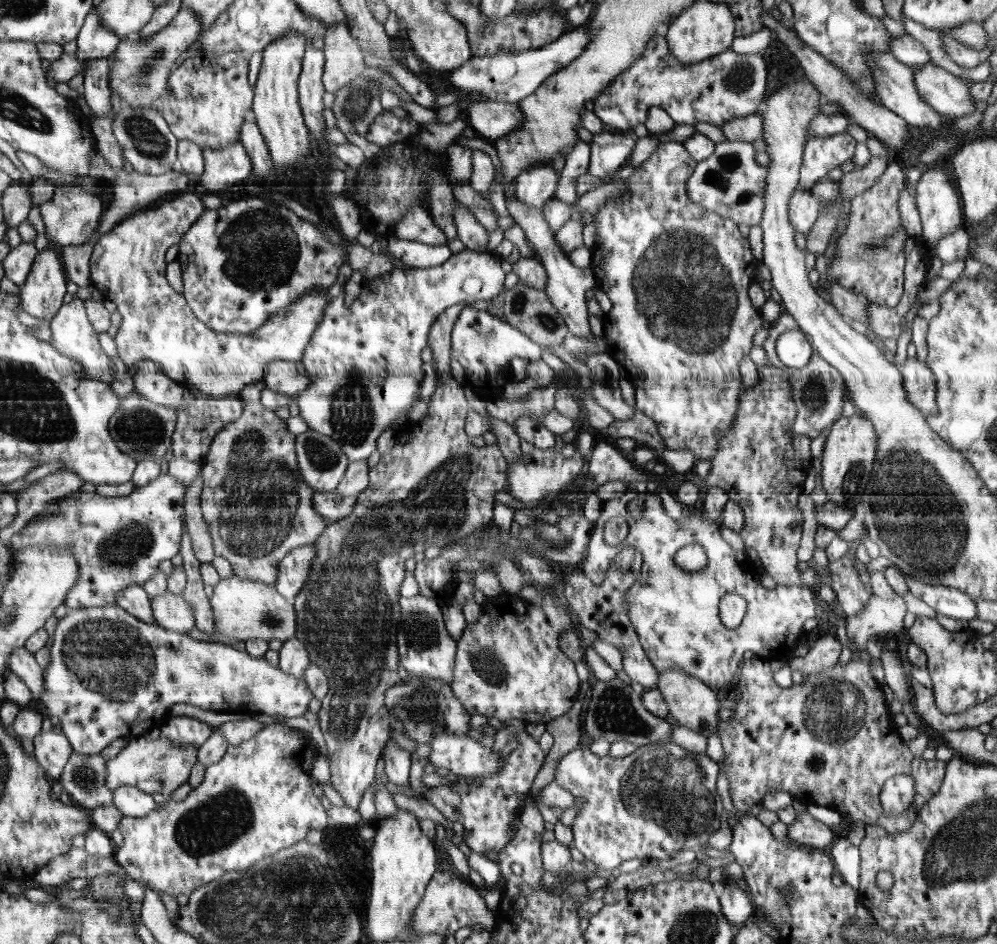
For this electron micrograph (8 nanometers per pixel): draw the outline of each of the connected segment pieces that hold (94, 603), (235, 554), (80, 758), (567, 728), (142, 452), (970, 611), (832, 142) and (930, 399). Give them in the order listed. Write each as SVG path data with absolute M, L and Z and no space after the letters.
M169 474L160 475L148 486L136 487L128 496L105 497L98 493L84 492L78 489L64 496L58 502L60 512L54 518L32 520L28 528L22 532L22 538L16 548L34 549L38 545L46 547L75 548L76 563L80 563L80 580L74 589L68 592L65 605L68 609L96 608L114 605L118 591L132 585L140 585L151 581L156 568L162 560L171 560L179 554L182 542L182 530L185 520L186 486Z
M262 403L244 404L243 413L215 434L201 463L201 512L210 530L215 557L226 558L233 575L240 579L276 586L283 559L292 550L314 544L331 524L320 512L316 512L315 492L307 485L299 464L296 464L294 434L288 432L286 421Z
M72 752L58 782L79 808L89 809L113 804L113 792L106 787L102 753Z
M578 700L566 714L545 723L546 730L554 737L554 744L546 755L546 760L535 778L530 794L541 793L546 786L554 781L555 768L561 758L571 750L578 748L583 742L583 730L580 729L582 702L583 700Z
M136 389L129 395L120 398L119 408L108 420L108 433L116 443L116 447L138 462L154 459L161 464L177 423L177 410L168 406L150 403Z
M904 574L904 580L908 586L908 592L929 604L938 614L944 614L956 620L969 621L977 618L977 604L964 592L932 581L916 580L906 574Z
M847 131L831 137L808 137L800 168L800 186L810 190L816 183L827 179L831 169L852 160L856 144Z
M917 358L906 359L900 366L903 385L908 402L919 408L925 414L934 411L936 406L936 383L934 373L925 362Z

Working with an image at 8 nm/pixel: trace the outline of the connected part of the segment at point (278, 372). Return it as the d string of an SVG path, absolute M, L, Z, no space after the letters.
M274 361L266 366L264 382L266 389L296 396L307 390L311 379L308 378L307 370L301 361Z

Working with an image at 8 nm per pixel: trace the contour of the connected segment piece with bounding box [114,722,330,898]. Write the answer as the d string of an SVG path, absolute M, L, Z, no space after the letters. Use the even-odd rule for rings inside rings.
M279 722L264 725L252 738L241 742L239 745L229 745L224 756L216 764L206 767L202 783L198 788L192 789L186 800L180 802L172 801L172 798L167 796L166 803L157 805L154 812L148 816L142 818L122 817L117 828L123 836L124 844L122 844L122 847L116 848L114 854L115 861L127 872L127 876L130 879L139 882L141 885L146 884L147 888L153 890L158 895L168 894L168 896L171 895L172 898L176 898L179 894L190 896L200 886L207 885L212 881L218 881L226 873L248 870L265 857L282 852L283 849L292 848L299 841L304 840L309 830L312 830L312 828L323 830L330 822L326 809L322 807L322 803L312 792L312 768L314 768L316 756L318 756L318 752L316 752L316 746L314 746L308 731L296 732Z

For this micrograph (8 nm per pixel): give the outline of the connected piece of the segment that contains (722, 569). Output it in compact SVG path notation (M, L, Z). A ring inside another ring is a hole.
M626 490L620 498L606 500L595 521L591 546L584 561L584 574L593 585L602 585L616 552L604 541L605 523L613 517L623 517L628 524L628 536L622 546L636 547L642 553L640 578L625 597L629 619L637 632L640 645L652 665L659 672L680 670L707 683L719 693L730 689L732 680L740 668L746 652L754 652L765 660L788 661L805 636L803 624L814 618L817 609L813 592L802 588L800 598L778 598L776 590L760 586L756 566L747 552L734 552L732 546L720 536L717 524L706 520L676 521L664 512L657 492L644 496L644 510L640 518L634 518L628 503L638 498L638 490ZM698 544L704 548L706 567L696 572L686 572L676 566L674 557L678 548ZM728 594L738 594L747 600L747 615L736 628L724 626L719 615L720 599Z

